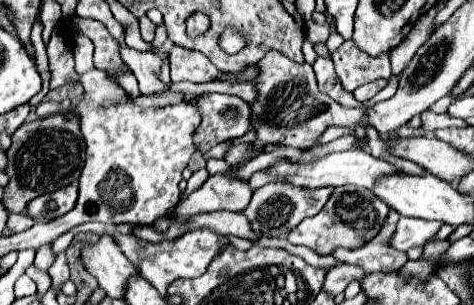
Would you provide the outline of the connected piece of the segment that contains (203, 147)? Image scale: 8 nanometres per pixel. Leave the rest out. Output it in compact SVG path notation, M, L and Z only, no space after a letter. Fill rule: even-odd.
M201 94L191 104L201 112L201 124L193 136L197 144L197 152L205 154L209 152L215 144L241 136L249 130L249 122L253 118L253 110L249 108L249 102L241 100L239 96L227 96L227 94ZM225 108L235 108L239 110L239 118L235 120L225 120L221 112Z

